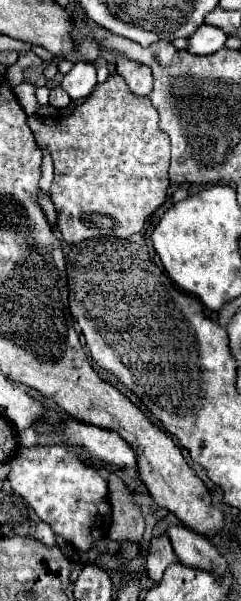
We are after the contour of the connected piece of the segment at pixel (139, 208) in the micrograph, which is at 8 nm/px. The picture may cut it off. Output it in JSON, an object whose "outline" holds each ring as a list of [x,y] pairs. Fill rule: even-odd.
{"outline":[[[110,75],[104,83],[96,85],[90,97],[64,119],[30,115],[26,121],[36,143],[48,147],[52,155],[52,199],[58,211],[58,229],[68,245],[104,235],[128,239],[130,235],[140,233],[146,219],[166,201],[166,191],[170,187],[170,139],[158,127],[158,111],[152,107],[150,99],[134,95],[120,75]]]}

